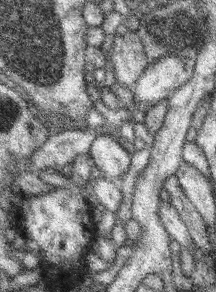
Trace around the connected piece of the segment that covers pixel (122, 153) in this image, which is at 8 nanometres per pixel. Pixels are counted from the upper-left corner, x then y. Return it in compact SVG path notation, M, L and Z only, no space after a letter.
M108 133L92 139L87 155L91 158L97 175L112 181L125 174L131 158L131 155Z

